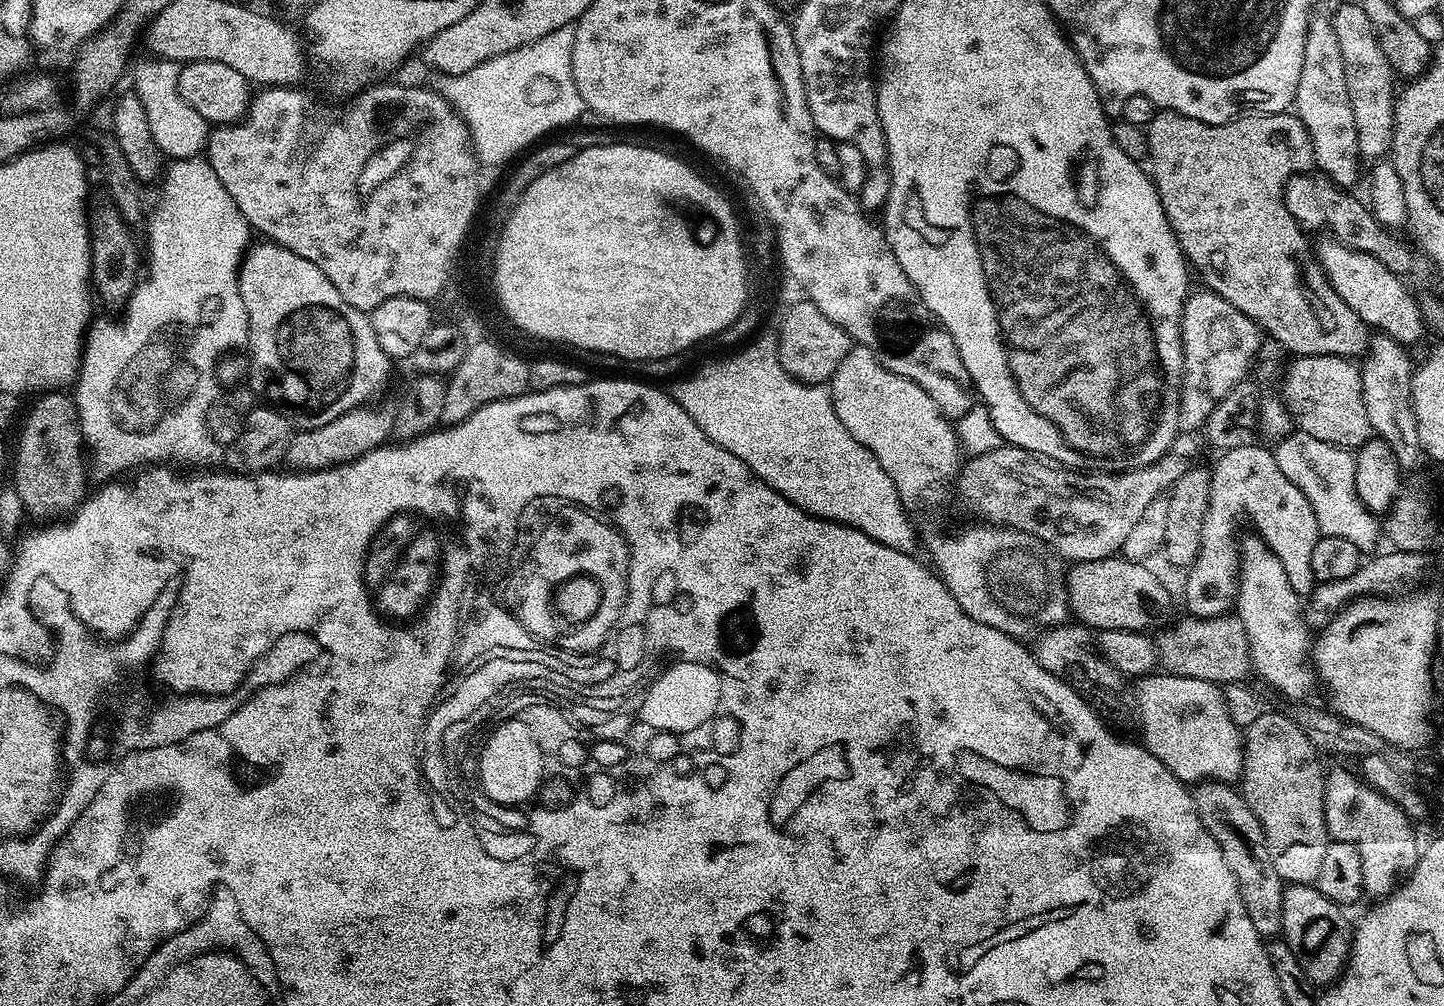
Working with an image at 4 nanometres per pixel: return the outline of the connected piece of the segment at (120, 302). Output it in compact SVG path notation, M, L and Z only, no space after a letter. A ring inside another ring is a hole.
M111 202L96 204L93 208L91 205L88 212L88 231L92 237L91 287L98 300L100 295L102 303L109 304L116 310L123 309L132 296L132 291L136 288L138 277L142 272L141 245L140 248L136 245L136 240L132 237L133 229L123 220Z

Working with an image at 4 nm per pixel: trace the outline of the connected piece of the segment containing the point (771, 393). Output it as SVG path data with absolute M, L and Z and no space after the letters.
M760 332L741 352L702 365L670 388L672 399L698 422L706 438L742 458L787 503L823 520L862 530L890 550L915 553L916 532L890 474L842 426L827 387L804 384L783 369L776 338Z

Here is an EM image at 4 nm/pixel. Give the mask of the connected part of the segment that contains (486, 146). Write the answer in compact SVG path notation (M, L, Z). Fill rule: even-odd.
M571 27L559 28L536 44L527 44L513 52L490 58L474 66L474 70L466 70L466 74L439 77L440 81L434 84L435 91L444 96L448 105L462 117L472 139L472 146L478 146L477 152L482 152L482 158L492 156L490 133L508 134L515 127L526 127L529 133L544 134L546 124L532 124L532 108L528 109L528 92L532 92L532 88L536 88L536 92L544 88L544 84L540 84L540 76L536 76L544 74L542 66L546 66L546 76L566 80L564 72L560 72L558 76L554 74L554 60L560 60L560 66L564 66L564 58L572 56L575 37L576 33Z

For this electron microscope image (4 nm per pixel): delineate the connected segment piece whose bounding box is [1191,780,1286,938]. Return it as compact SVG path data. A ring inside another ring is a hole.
M1206 780L1197 783L1191 789L1191 794L1192 805L1202 826L1206 826L1210 838L1218 842L1222 858L1226 858L1226 866L1230 866L1230 871L1240 884L1242 902L1246 906L1246 914L1250 914L1250 922L1254 922L1254 930L1258 930L1262 938L1279 937L1282 926L1282 894L1286 884L1274 870L1274 862L1270 862L1268 841L1264 839L1264 831L1258 818L1248 809L1243 795L1231 783Z

